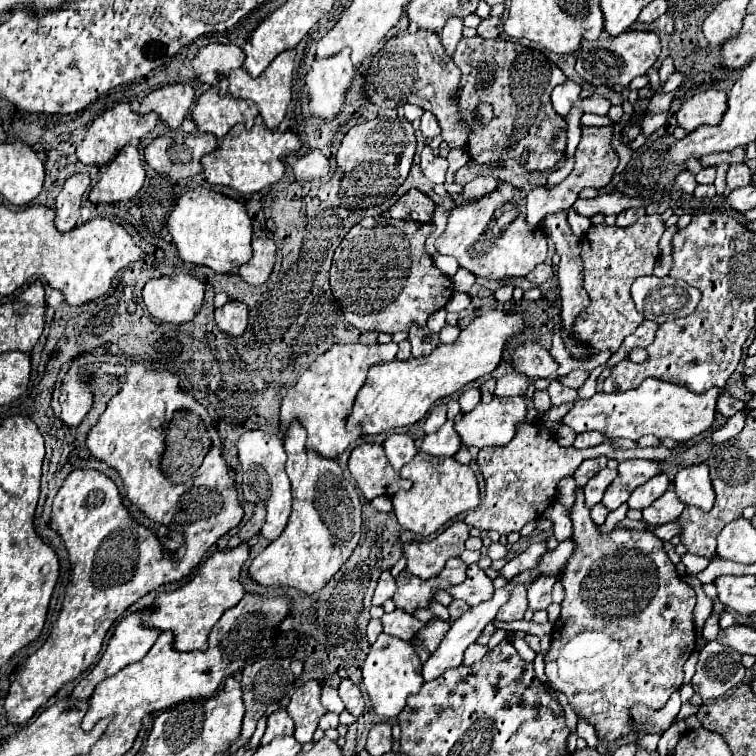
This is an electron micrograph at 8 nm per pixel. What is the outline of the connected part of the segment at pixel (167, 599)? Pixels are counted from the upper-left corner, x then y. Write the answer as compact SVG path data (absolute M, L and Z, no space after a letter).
M242 543L234 549L226 549L226 551L214 551L196 571L196 575L182 585L176 591L166 591L162 593L152 609L152 617L148 621L150 627L156 629L170 629L176 635L174 647L178 651L202 651L206 647L206 639L208 633L212 629L212 625L218 623L220 615L234 607L242 597L244 597L244 583L240 581L240 571L244 561L250 555L250 545Z

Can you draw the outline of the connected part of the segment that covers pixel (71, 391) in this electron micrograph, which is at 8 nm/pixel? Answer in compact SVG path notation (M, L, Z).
M86 353L84 357L74 359L70 371L68 371L66 377L64 377L62 395L60 395L60 407L62 407L60 419L62 419L66 425L70 425L70 427L78 427L80 421L84 419L84 415L90 411L92 393L90 393L88 381L86 381L84 377L80 377L80 367L95 362L122 363L120 357L116 357L116 355L98 356L92 355L92 353Z

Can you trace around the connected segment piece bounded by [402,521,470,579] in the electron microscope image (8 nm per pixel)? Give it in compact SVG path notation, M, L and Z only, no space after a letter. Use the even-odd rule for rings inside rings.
M456 521L432 541L406 543L402 547L402 555L408 561L406 571L414 573L420 579L438 577L448 559L460 557L468 537L470 537L470 527L464 521Z

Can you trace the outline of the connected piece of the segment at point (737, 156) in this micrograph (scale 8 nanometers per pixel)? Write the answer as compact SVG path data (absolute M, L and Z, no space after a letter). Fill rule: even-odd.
M742 147L742 149L732 149L730 153L716 153L714 157L702 157L702 165L704 167L710 167L710 165L720 165L720 163L728 163L728 165L732 165L732 163L740 163L740 161L744 161L746 159L746 149Z

